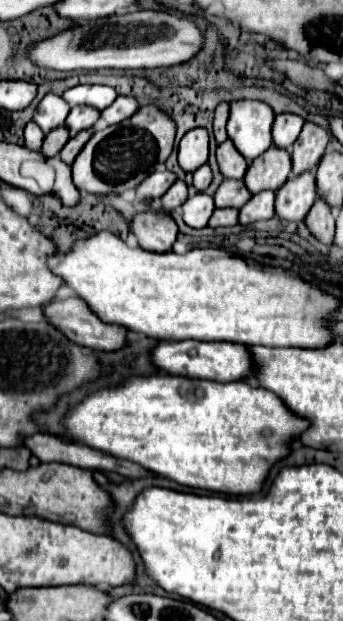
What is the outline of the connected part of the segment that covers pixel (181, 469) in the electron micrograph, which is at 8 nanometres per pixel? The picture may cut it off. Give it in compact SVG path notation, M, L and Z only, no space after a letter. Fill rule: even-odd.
M144 376L144 378L128 378L122 386L118 388L104 388L104 390L98 390L94 394L90 394L88 398L84 398L82 404L78 404L64 420L66 424L66 430L68 430L68 436L70 438L76 438L80 442L84 442L86 446L90 448L98 448L102 452L110 452L118 458L126 458L126 460L132 460L132 462L138 462L142 464L144 468L160 474L160 476L166 476L182 486L190 486L190 488L202 488L202 490L210 490L210 492L220 492L220 494L254 494L254 492L260 492L262 486L264 486L264 480L268 478L268 472L270 468L280 462L282 458L286 458L292 450L292 444L298 440L298 436L310 428L310 420L306 418L300 418L296 414L290 414L290 410L286 408L286 404L274 396L274 392L270 390L264 390L260 386L250 386L248 382L228 382L228 384L222 384L222 382L210 382L210 380L192 380L192 378L178 378L178 376Z

